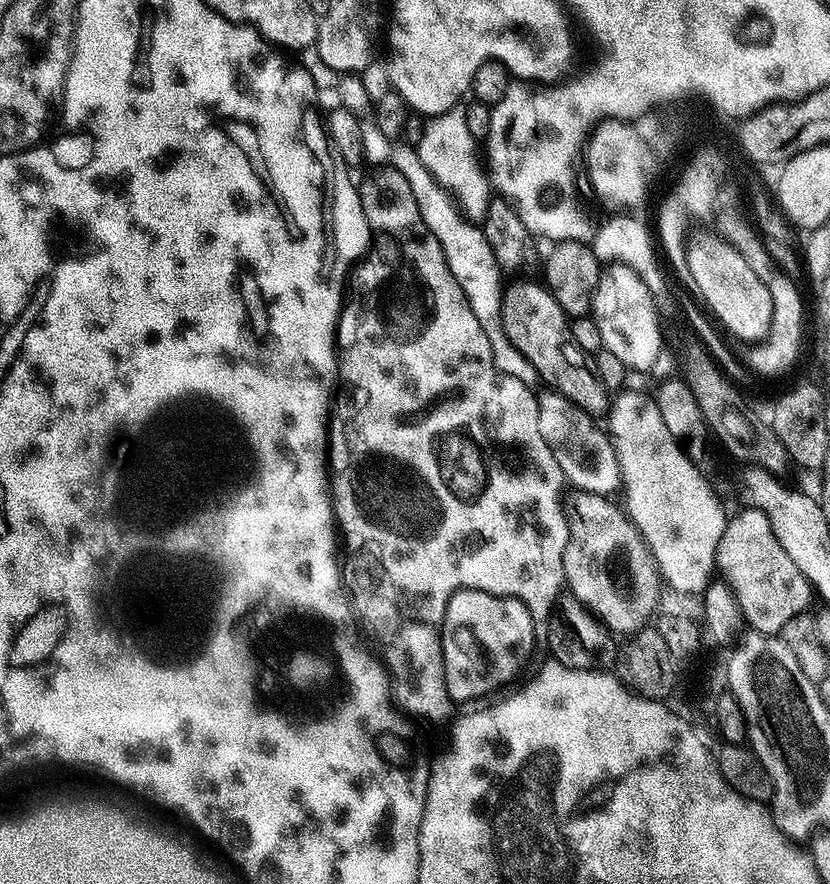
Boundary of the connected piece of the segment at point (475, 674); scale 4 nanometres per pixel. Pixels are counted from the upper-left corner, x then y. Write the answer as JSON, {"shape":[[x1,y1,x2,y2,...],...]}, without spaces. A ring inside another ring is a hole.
{"shape":[[466,588,455,592,444,612,444,623,440,637,440,649,444,651,444,680,453,701,476,700,488,696,508,684,524,668,524,663,532,656,532,647,538,643,536,624,527,604,513,596,495,596,482,590]]}

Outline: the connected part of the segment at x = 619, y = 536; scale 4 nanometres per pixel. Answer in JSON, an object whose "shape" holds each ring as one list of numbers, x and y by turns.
{"shape":[[577,488,569,491,563,497,563,501,564,517,568,523,568,541,564,551,565,585,596,613,597,617,607,625,609,632,631,634,640,631,651,621,648,619,652,615,653,617,657,615,656,607,660,604,662,572,658,567,657,557,650,551,635,523,629,520,627,511,621,505,619,508,615,504,615,499]]}

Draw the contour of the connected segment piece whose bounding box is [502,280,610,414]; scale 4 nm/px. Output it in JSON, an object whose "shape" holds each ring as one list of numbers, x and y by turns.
{"shape":[[532,280,509,283,504,290,502,320,510,342,522,350,526,362,534,366,541,381,549,380,555,391,570,398,584,412,604,414,609,411,610,389,596,372,589,353,583,352,578,342,574,342,570,318,543,283,535,284]]}

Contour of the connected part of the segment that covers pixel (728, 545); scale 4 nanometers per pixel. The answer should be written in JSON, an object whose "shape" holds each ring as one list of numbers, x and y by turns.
{"shape":[[741,507,736,517,724,525,724,533,718,542,716,568,721,572,723,583,734,594,742,610,747,627,768,636,783,633,790,618,805,615,808,603,814,599,814,589,807,578,794,566,790,554,774,538,766,514,757,508]]}

